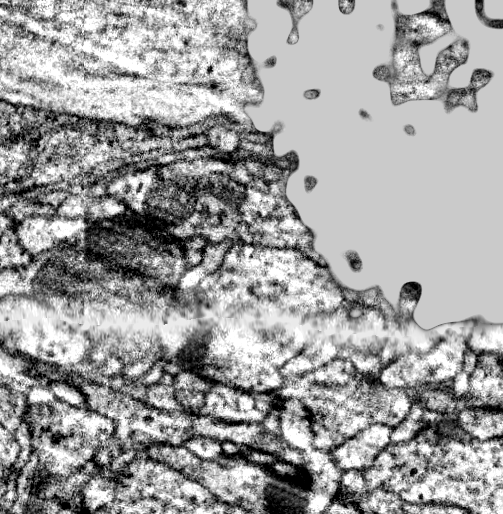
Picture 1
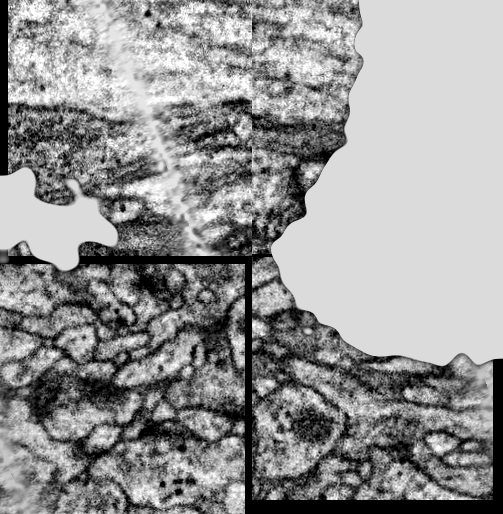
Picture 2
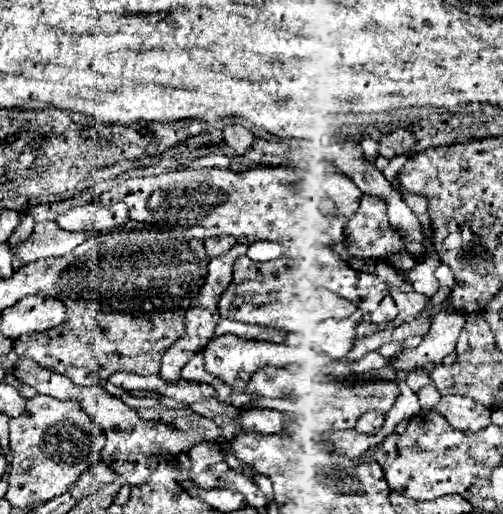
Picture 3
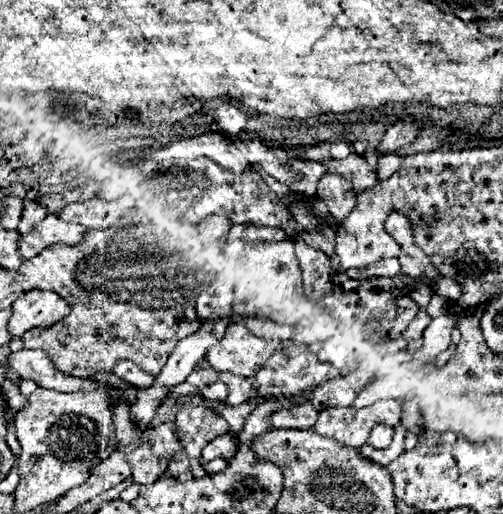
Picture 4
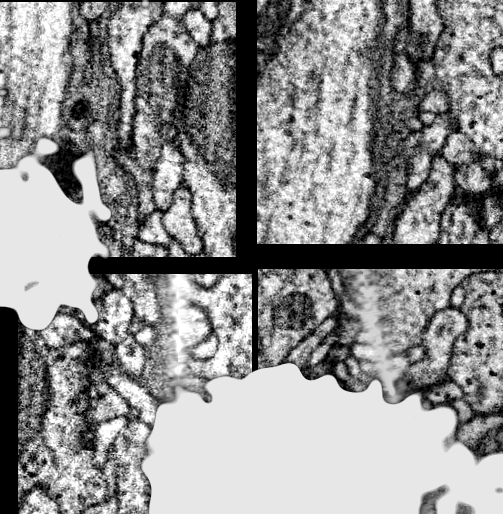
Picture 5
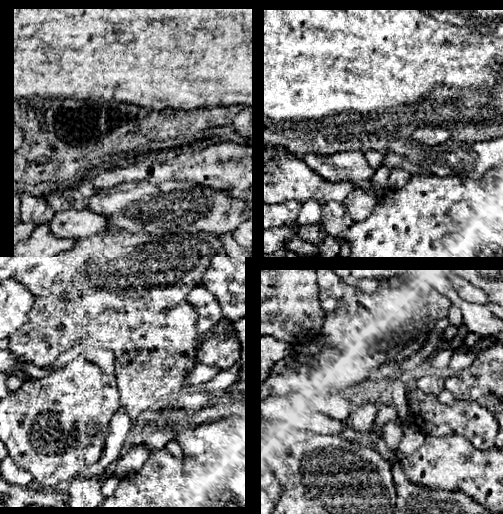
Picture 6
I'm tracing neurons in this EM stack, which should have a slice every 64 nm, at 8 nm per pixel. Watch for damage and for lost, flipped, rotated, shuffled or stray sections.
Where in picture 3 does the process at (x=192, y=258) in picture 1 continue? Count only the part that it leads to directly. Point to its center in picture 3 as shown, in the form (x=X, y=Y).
(x=218, y=245)

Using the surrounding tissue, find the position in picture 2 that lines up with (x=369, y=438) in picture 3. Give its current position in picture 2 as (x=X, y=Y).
(x=107, y=448)

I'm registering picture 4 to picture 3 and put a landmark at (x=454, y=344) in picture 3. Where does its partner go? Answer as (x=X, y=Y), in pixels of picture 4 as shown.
(x=446, y=351)

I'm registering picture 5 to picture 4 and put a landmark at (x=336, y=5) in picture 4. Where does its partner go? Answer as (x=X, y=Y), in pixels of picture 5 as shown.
(x=275, y=130)

